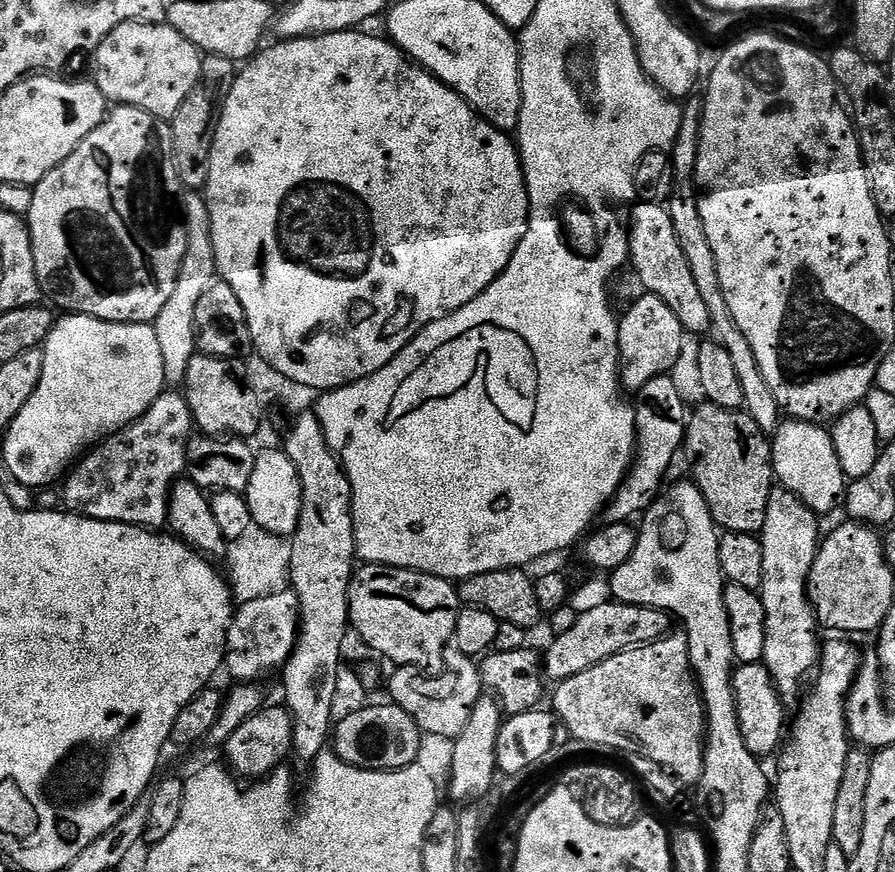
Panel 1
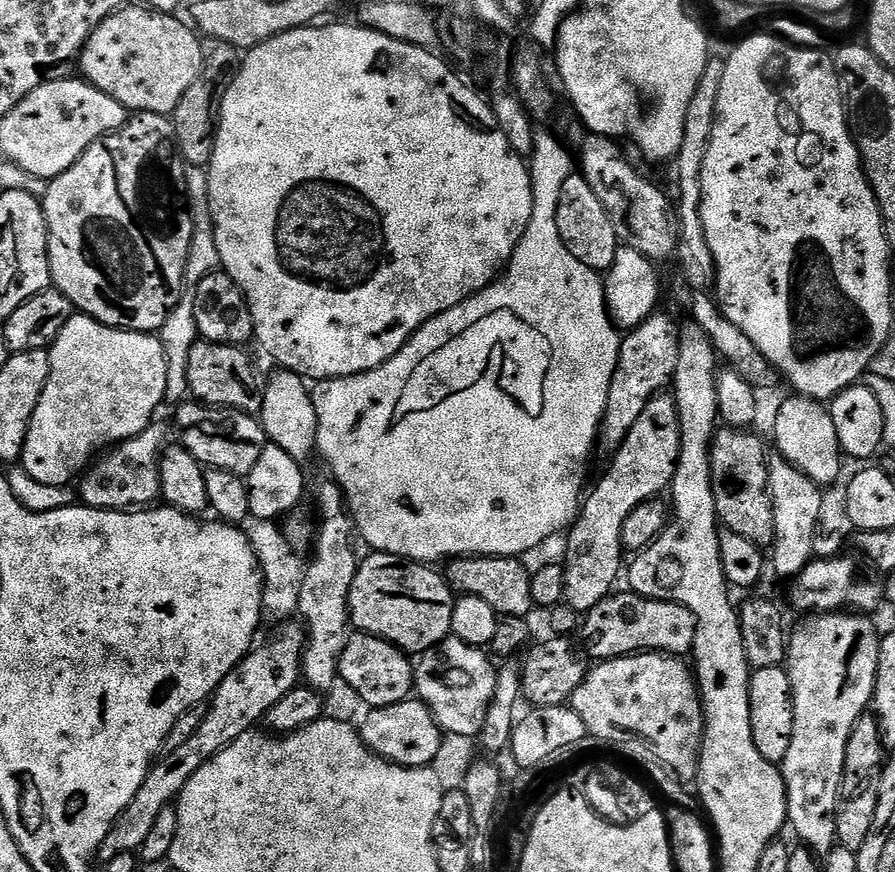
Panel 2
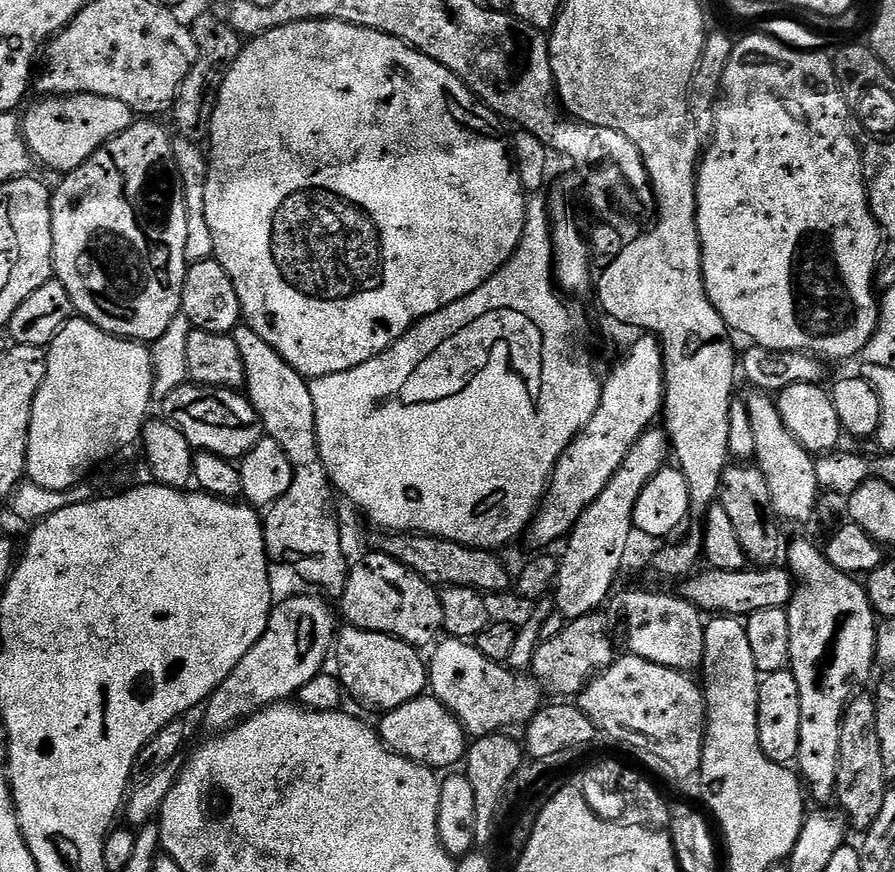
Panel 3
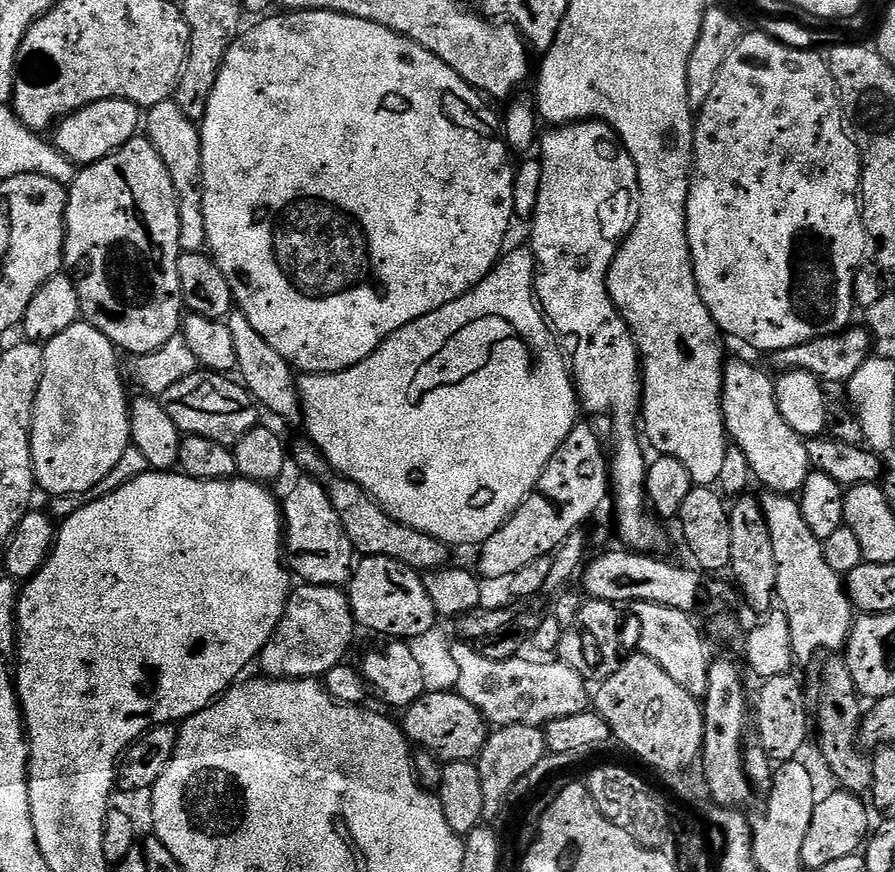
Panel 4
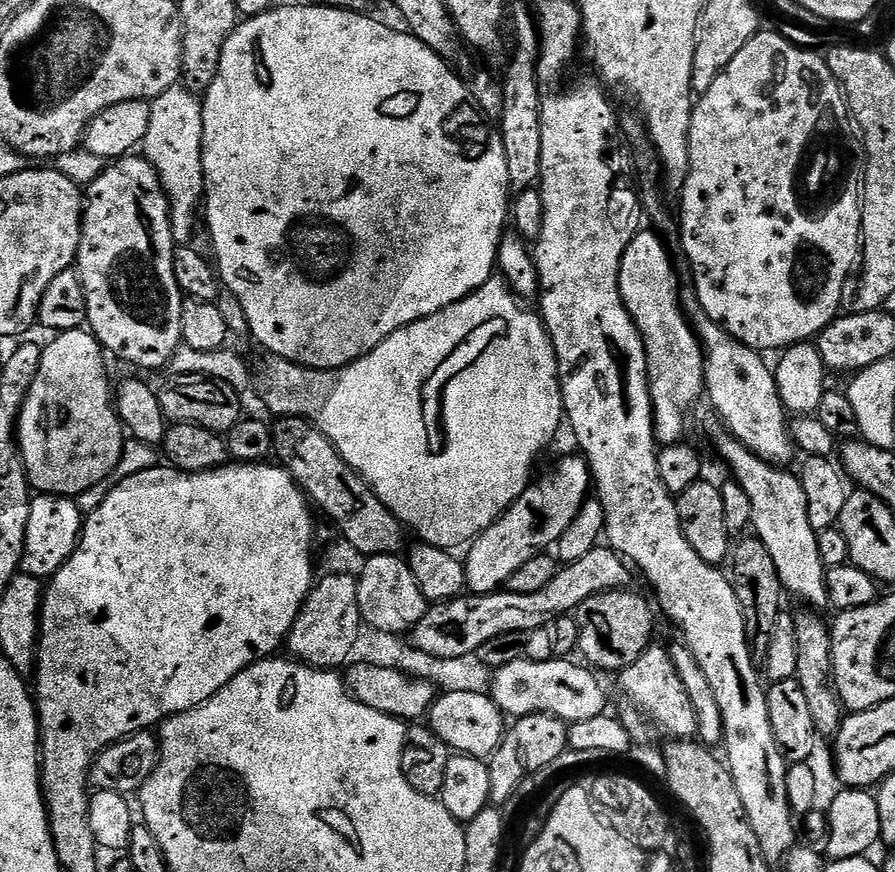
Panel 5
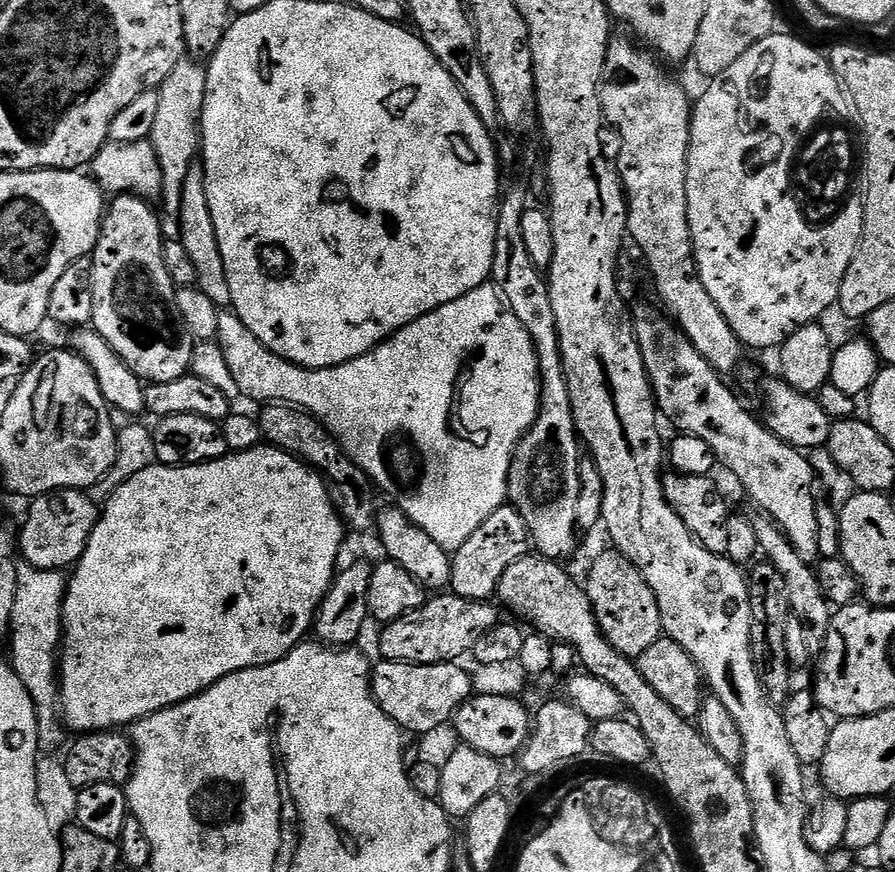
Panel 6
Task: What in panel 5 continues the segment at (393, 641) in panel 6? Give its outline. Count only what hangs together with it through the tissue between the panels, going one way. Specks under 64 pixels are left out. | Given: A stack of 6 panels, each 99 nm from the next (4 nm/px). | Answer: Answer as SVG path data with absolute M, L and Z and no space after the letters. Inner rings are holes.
M597 546L590 550L590 554L586 554L586 558L578 558L578 562L559 570L561 572L537 592L501 590L485 596L465 594L447 600L445 604L432 604L422 622L412 628L410 644L426 654L432 654L434 658L461 658L477 652L485 642L490 642L490 638L511 632L527 634L552 626L560 616L575 613L580 604L591 596L633 587L633 569L611 546Z

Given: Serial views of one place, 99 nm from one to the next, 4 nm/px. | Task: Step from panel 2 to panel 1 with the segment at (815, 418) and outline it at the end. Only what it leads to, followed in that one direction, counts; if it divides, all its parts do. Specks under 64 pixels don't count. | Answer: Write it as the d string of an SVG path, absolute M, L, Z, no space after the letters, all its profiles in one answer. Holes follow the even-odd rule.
M785 419L771 437L772 471L779 487L793 492L811 512L837 511L846 495L846 477L827 427L810 420Z

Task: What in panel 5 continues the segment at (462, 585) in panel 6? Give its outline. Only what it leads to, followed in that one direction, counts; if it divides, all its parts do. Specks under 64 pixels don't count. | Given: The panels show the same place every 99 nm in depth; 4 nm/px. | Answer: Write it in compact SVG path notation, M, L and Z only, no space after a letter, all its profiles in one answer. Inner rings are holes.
M575 455L558 461L556 469L549 476L544 476L541 480L539 477L483 534L472 541L467 549L468 557L463 557L462 560L466 570L469 593L485 596L491 592L501 591L507 585L510 577L518 574L518 570L522 570L522 566L526 566L526 562L537 559L541 555L539 552L544 552L547 548L549 551L560 541L562 534L566 534L566 526L570 526L570 522L574 522L574 518L578 518L578 510L582 510L584 503L590 499L590 493L594 488L592 469L589 468L587 460L583 455Z

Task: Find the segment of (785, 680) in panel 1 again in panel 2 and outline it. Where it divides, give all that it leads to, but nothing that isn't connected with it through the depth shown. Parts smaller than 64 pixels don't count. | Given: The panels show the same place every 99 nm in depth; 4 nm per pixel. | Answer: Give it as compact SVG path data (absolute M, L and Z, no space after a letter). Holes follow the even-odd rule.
M779 454L768 456L768 493L772 496L774 510L774 534L770 541L770 568L780 576L797 576L813 559L811 538L818 523L818 512L822 505L821 489L798 471L795 466L785 462Z

